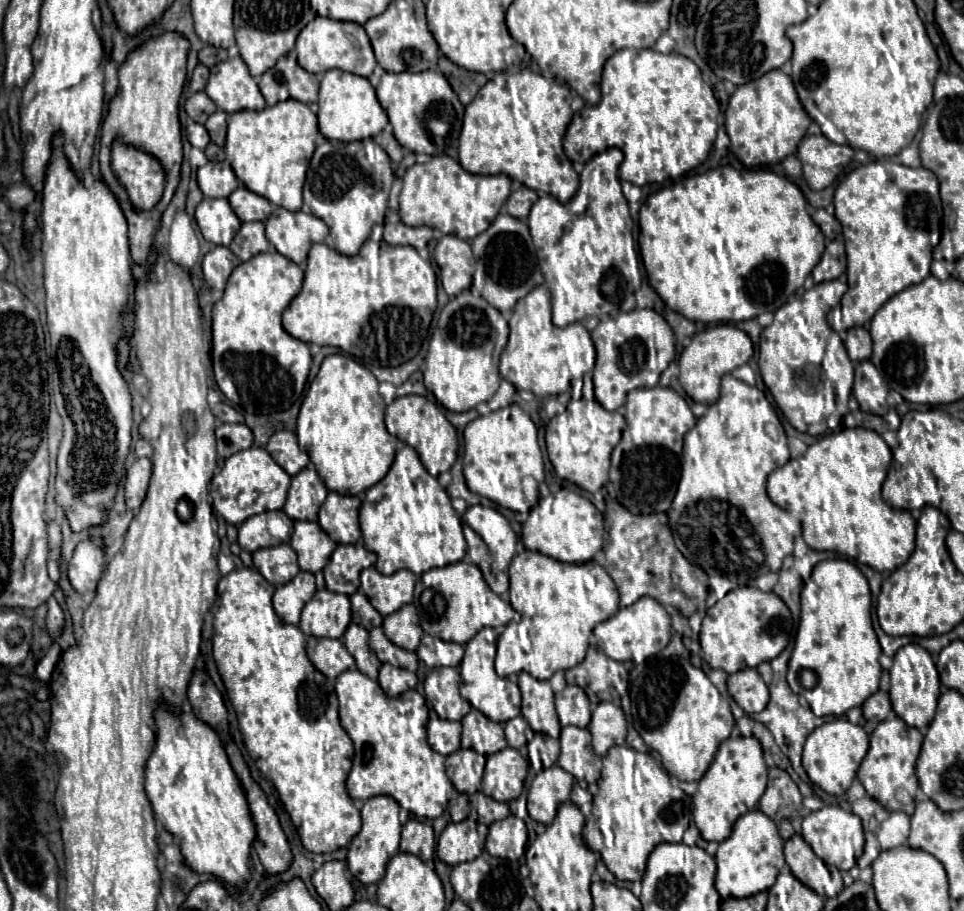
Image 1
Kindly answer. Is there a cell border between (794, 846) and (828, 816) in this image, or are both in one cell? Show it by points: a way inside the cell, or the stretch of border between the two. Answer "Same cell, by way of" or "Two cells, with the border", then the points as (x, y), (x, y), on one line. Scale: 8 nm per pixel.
Two cells, with the border (800, 833), (817, 857), (820, 857), (827, 865), (837, 867), (839, 871), (848, 872)

